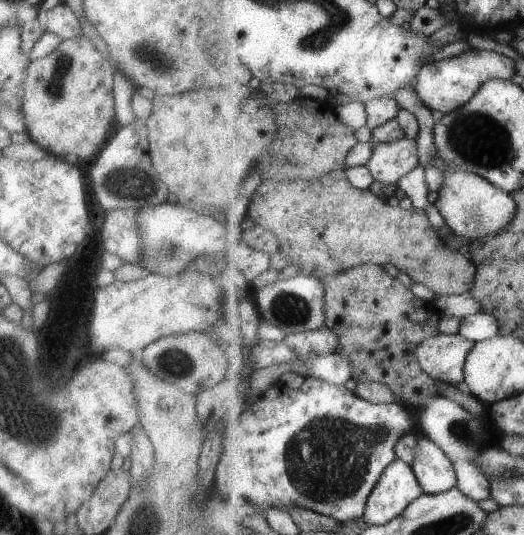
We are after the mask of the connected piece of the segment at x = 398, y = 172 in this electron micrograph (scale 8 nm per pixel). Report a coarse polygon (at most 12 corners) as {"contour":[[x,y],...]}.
{"contour":[[408,136],[375,143],[368,168],[375,180],[397,184],[421,164]]}

